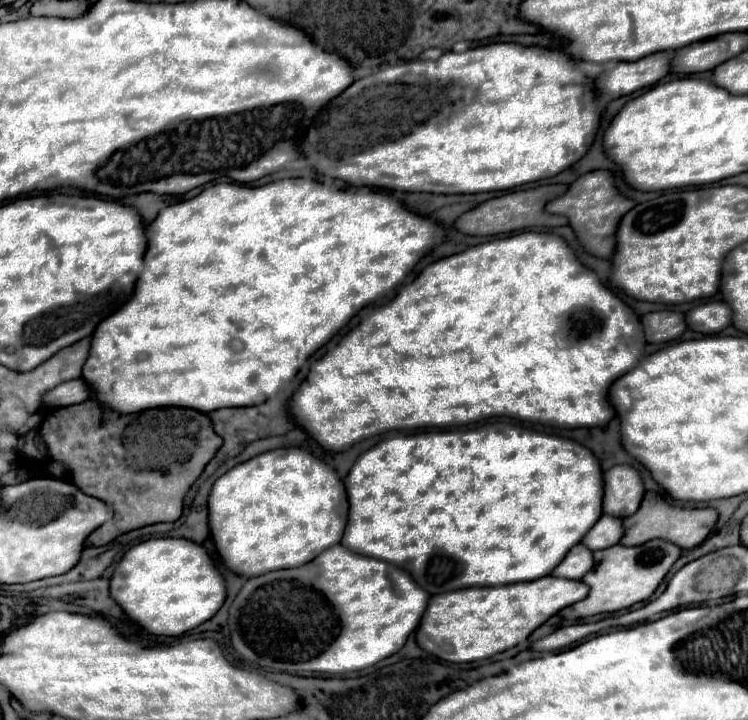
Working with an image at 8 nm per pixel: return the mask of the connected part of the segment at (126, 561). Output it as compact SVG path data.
M150 538L120 558L110 578L110 596L148 634L180 636L220 610L226 584L202 546L184 538Z

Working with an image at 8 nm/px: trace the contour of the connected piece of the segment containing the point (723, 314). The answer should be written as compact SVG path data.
M722 300L706 302L686 312L688 328L700 334L718 334L720 330L730 326L730 320L732 312L728 312L728 304L724 304Z

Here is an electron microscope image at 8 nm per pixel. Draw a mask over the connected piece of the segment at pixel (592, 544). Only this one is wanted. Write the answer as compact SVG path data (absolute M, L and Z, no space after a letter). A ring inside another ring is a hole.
M602 516L594 528L580 540L586 548L590 548L592 552L594 550L604 550L604 548L610 548L614 544L620 542L620 536L622 536L622 520L612 520L610 516Z

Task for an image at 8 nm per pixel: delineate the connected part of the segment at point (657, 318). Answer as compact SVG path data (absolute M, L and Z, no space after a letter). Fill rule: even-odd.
M660 310L660 312L650 312L640 318L644 326L644 338L646 342L670 342L676 340L684 330L684 314L672 312L672 310Z

